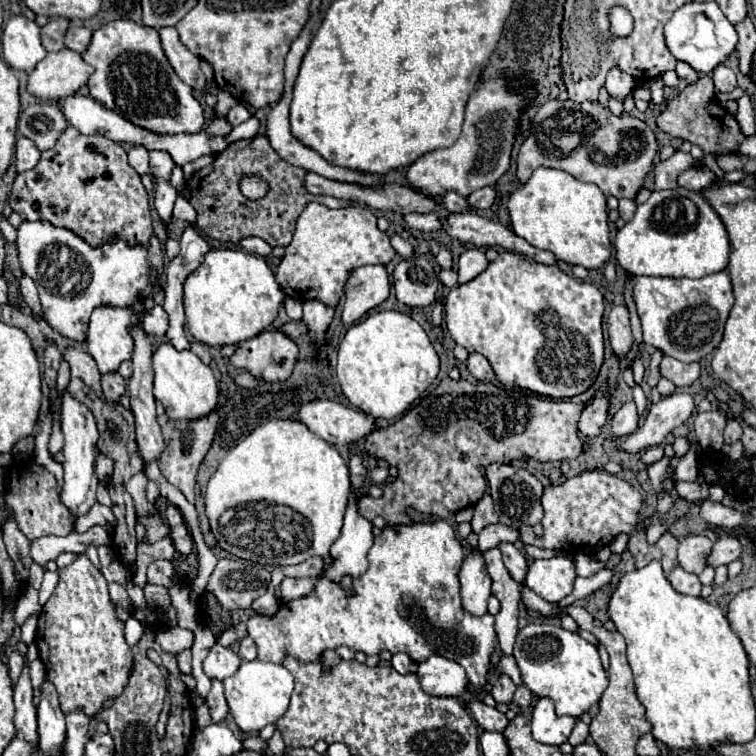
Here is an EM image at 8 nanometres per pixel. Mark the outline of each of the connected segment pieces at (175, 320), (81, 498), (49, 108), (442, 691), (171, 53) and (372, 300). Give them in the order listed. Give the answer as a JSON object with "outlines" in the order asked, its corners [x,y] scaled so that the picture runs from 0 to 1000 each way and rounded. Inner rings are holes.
{"outlines":[[[[246,302],[238,317],[238,336],[225,344],[220,354],[220,397],[217,410],[225,418],[225,434],[220,439],[220,450],[230,455],[235,463],[251,462],[251,452],[243,439],[243,405],[241,405],[241,376],[251,360],[257,360],[267,344],[270,336],[278,331],[278,323],[257,304]]],[[[90,519],[82,521],[82,540],[79,540],[79,563],[85,571],[85,646],[79,653],[82,667],[95,677],[98,685],[114,680],[119,669],[127,664],[127,643],[130,643],[130,630],[124,622],[124,611],[130,606],[130,566],[127,556],[114,534],[106,529],[95,526]]],[[[50,135],[29,146],[24,172],[29,180],[48,188],[53,198],[63,198],[74,190],[79,177],[87,172],[90,161],[74,138]]],[[[571,868],[553,881],[558,913],[571,921],[611,921],[616,913],[614,884],[585,868]]],[[[212,37],[209,45],[214,53],[214,66],[238,106],[257,119],[272,119],[272,101],[265,93],[265,77],[238,56],[233,37]]],[[[476,352],[471,354],[458,376],[458,402],[452,410],[452,429],[463,431],[476,423],[487,410],[505,402],[516,389],[516,370],[511,352]]]]}

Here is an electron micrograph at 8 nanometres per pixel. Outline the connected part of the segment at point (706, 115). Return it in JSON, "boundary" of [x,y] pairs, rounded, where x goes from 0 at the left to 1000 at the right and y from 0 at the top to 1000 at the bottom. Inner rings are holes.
{"boundary":[[[937,101],[926,103],[921,111],[907,114],[892,132],[886,132],[881,143],[873,148],[868,164],[876,175],[884,175],[886,180],[897,180],[915,190],[923,190],[931,201],[942,201],[942,204],[974,201],[974,193],[984,185],[974,156],[963,151],[955,140],[950,140],[944,111],[942,111],[942,103]]]}

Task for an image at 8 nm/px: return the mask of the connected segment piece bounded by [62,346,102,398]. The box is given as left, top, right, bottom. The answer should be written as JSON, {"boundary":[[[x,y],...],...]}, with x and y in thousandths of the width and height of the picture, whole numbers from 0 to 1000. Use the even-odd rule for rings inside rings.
{"boundary":[[[90,458],[85,463],[85,476],[93,481],[95,497],[106,497],[114,511],[119,511],[132,526],[135,526],[135,513],[132,513],[132,492],[127,487],[124,474],[111,466],[106,458]]]}

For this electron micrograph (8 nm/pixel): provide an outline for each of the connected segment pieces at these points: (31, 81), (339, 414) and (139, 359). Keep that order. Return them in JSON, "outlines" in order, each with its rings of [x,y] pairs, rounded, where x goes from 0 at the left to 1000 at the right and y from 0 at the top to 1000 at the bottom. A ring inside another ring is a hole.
{"outlines":[[[[85,63],[63,71],[48,85],[37,103],[37,122],[53,127],[56,132],[93,127],[114,114],[122,95],[124,90],[119,90],[119,85],[114,85],[103,69]]],[[[439,529],[407,532],[394,542],[392,553],[426,582],[442,590],[471,587],[476,579],[484,579],[497,569],[495,553],[489,553],[479,542]]],[[[177,429],[172,434],[172,444],[177,450],[177,468],[175,468],[175,500],[169,503],[169,524],[172,524],[172,534],[175,534],[175,545],[180,553],[180,582],[183,582],[183,593],[188,601],[190,611],[198,608],[209,608],[214,595],[217,595],[217,585],[214,585],[214,571],[212,563],[206,558],[206,529],[201,521],[201,503],[204,503],[204,487],[201,487],[201,455],[196,450],[196,442],[190,439],[188,429]]]]}

